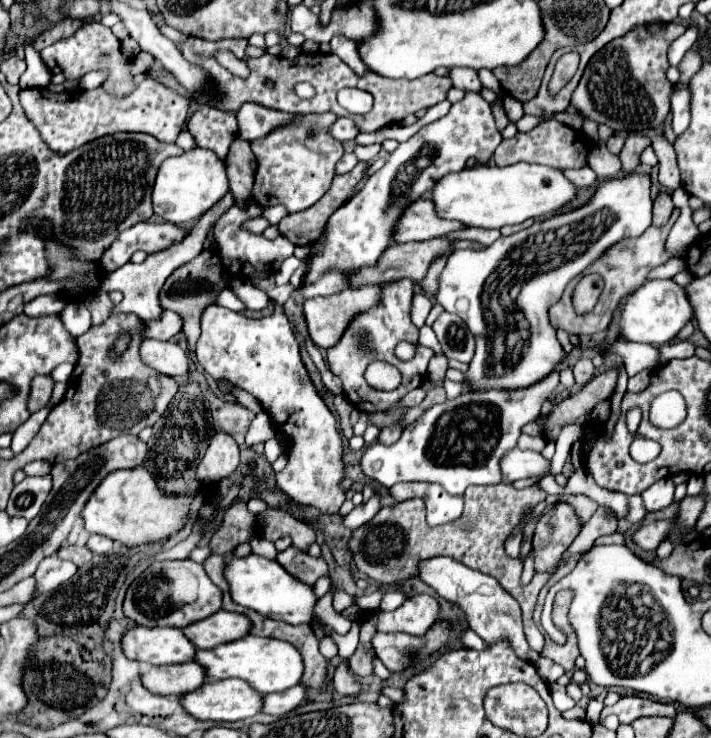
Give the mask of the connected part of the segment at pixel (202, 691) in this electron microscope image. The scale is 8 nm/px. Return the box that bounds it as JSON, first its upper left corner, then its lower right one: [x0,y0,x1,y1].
[180,680,262,722]

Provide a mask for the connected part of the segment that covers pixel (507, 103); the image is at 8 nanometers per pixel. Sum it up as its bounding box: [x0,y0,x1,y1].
[502,94,524,122]

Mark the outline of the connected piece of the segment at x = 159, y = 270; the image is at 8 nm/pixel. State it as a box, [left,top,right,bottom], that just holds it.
[100,194,234,320]

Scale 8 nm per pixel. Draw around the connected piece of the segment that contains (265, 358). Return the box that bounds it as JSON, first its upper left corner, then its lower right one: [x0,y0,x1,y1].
[196,272,346,514]

